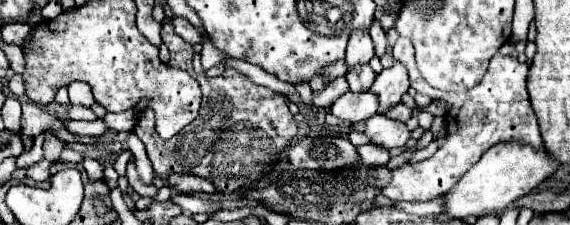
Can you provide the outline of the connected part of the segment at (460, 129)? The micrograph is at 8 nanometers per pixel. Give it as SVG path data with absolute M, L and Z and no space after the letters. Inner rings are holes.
M399 37L395 47L393 47L393 57L399 59L407 71L409 71L409 81L411 87L421 93L429 95L433 101L441 99L447 105L447 137L443 147L437 149L437 153L425 161L419 163L405 163L397 169L391 171L391 181L387 183L381 193L391 199L391 201L431 201L445 193L447 189L453 187L453 183L471 167L477 163L477 159L491 149L497 143L507 143L507 141L517 141L521 145L531 145L533 149L543 147L539 127L537 127L537 117L531 109L529 95L527 95L527 63L519 63L515 57L505 57L505 55L495 55L489 63L489 69L483 77L483 81L473 87L471 91L465 93L447 93L447 91L437 91L417 71L415 65L415 51L409 39Z

